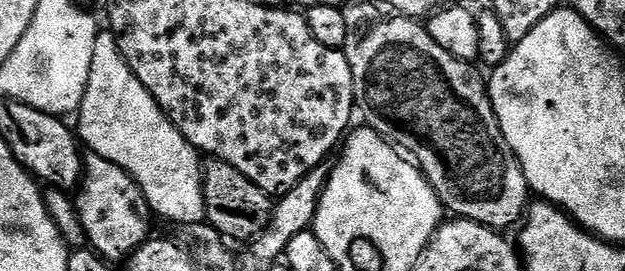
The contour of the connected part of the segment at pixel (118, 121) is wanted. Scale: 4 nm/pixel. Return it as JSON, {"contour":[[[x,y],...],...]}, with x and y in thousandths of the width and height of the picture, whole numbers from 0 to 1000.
{"contour":[[[178,114],[155,118],[150,144],[150,218],[144,229],[144,292],[126,432],[126,517],[146,561],[176,587],[176,601],[210,646],[248,797],[251,786],[296,838],[328,812],[322,568],[275,465],[275,443],[256,406],[246,351],[208,262]]]}

